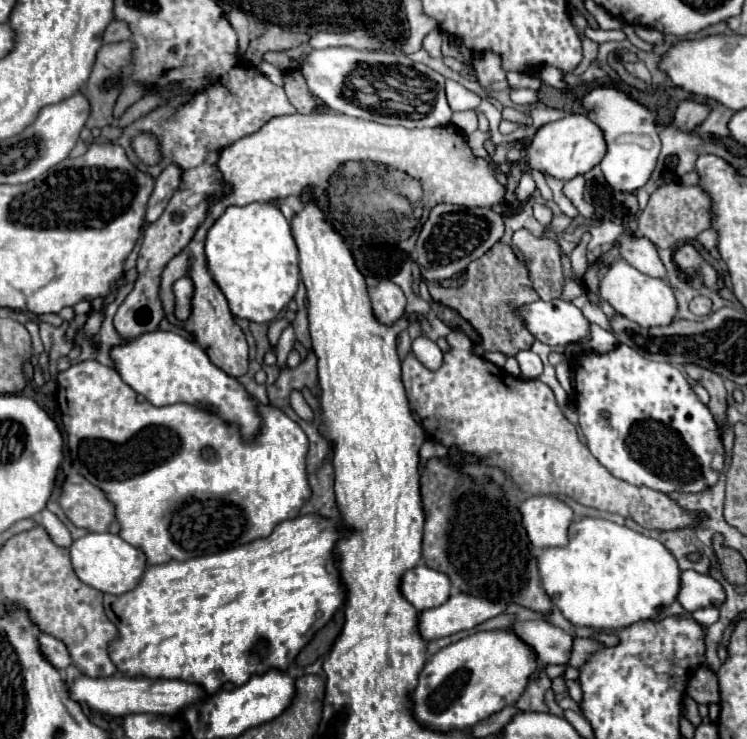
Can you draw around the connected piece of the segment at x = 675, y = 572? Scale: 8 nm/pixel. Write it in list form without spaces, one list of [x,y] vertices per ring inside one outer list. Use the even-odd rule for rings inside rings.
[[[596,517],[574,521],[570,527],[570,543],[566,547],[544,549],[538,557],[538,571],[542,587],[548,593],[552,605],[558,607],[570,623],[598,631],[620,631],[638,621],[656,619],[662,607],[668,607],[676,601],[682,573],[674,555],[656,539],[632,531],[626,525]]]

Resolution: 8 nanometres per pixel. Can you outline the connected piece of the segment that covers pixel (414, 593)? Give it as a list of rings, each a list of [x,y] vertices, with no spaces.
[[[418,565],[402,577],[402,593],[418,611],[440,607],[450,597],[450,591],[448,575],[426,565]]]

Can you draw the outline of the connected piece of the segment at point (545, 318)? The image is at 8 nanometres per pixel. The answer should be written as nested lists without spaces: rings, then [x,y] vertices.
[[[536,301],[532,305],[524,305],[520,315],[528,331],[546,345],[554,347],[590,339],[590,321],[568,301]]]

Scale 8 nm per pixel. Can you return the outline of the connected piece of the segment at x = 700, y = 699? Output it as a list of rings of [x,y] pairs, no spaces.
[[[706,665],[692,671],[686,683],[686,695],[692,697],[696,703],[718,703],[720,691],[718,691],[718,679],[716,673],[710,671]]]

